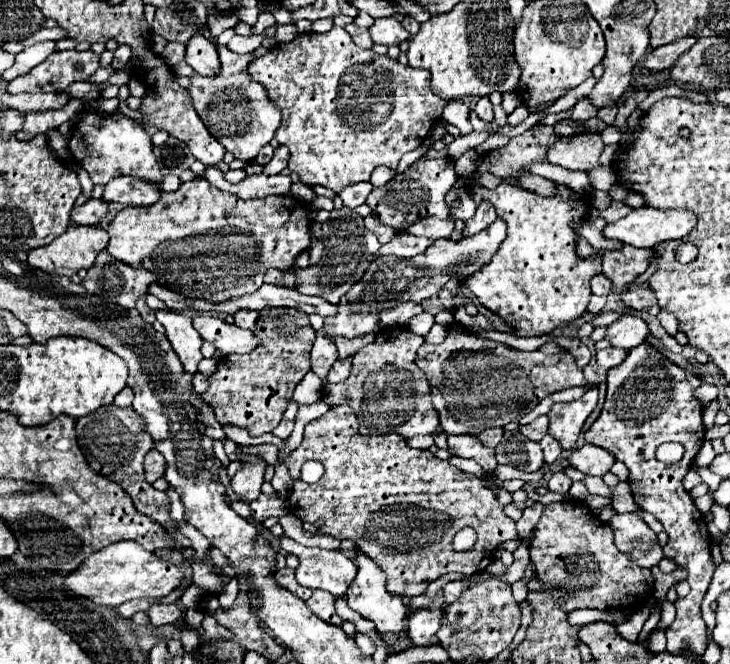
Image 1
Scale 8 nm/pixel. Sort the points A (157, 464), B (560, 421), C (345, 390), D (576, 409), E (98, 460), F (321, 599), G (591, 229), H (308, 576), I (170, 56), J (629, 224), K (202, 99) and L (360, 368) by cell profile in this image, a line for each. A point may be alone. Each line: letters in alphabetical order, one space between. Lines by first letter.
A
B D
C L
E
F
G
H
I
J
K

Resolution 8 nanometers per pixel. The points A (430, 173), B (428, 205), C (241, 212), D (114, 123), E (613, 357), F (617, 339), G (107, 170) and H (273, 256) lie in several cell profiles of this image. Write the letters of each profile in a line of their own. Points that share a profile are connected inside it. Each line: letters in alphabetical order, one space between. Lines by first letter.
A B
C H
D G
E
F

